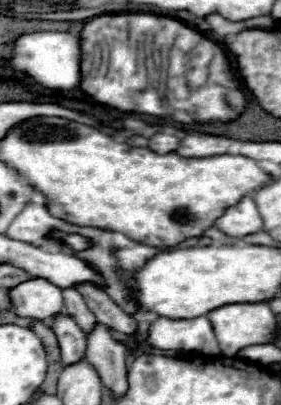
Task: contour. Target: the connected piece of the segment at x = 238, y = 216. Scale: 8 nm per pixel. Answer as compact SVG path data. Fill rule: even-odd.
M247 194L237 204L227 206L223 216L217 218L215 226L229 236L241 238L241 236L259 232L263 222L261 222L261 216L257 214L257 206L255 206L253 198Z

